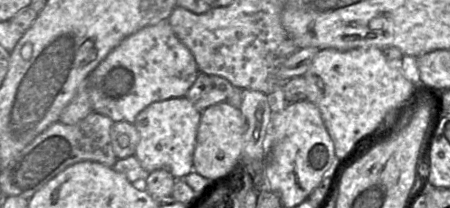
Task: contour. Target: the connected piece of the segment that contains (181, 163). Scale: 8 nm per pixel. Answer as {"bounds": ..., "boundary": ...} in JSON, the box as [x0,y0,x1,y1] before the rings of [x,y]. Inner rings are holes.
{"bounds":[133,96,201,179],"boundary":[[[185,96],[151,103],[136,116],[133,124],[139,133],[139,142],[134,155],[145,174],[164,169],[175,179],[180,179],[193,171],[200,117],[201,113]]]}

